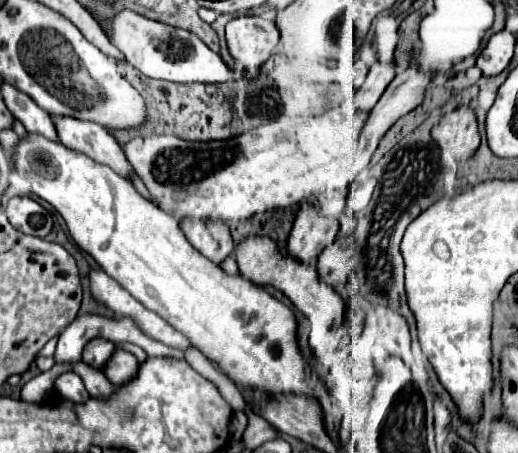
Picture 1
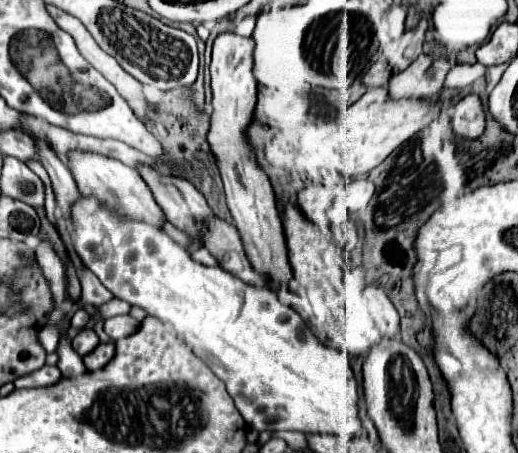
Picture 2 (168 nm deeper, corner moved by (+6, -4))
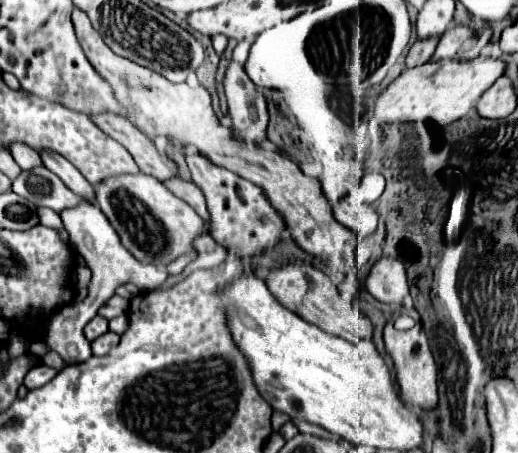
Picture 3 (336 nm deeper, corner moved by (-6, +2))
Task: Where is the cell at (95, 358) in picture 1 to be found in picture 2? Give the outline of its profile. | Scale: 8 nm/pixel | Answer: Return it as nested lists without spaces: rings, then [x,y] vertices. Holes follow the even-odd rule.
[[[82,330],[82,332],[72,340],[72,348],[74,348],[80,356],[90,354],[98,344],[100,344],[100,340],[98,340],[98,336],[96,336],[94,330]]]

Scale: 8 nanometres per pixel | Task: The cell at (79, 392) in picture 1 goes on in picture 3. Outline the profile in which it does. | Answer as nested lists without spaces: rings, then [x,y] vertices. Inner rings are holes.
[[[40,364],[40,366],[34,366],[34,368],[28,370],[28,374],[24,378],[24,386],[28,390],[36,390],[36,388],[48,384],[54,376],[56,376],[56,370],[54,368],[48,368],[48,366]]]

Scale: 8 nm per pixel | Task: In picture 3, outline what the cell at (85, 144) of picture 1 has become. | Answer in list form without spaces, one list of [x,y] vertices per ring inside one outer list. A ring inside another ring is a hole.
[[[114,176],[96,186],[96,200],[100,210],[114,226],[124,248],[136,256],[142,264],[168,266],[176,258],[192,252],[192,242],[206,232],[206,222],[188,206],[184,200],[176,198],[164,184],[152,176]]]

